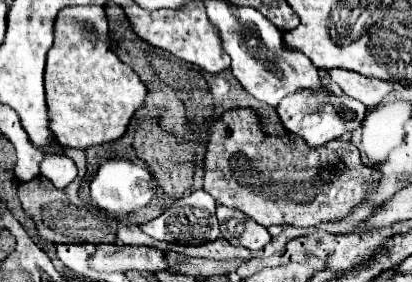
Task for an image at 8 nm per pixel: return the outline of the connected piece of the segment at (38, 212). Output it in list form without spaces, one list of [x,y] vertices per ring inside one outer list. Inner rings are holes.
[[[65,149],[65,155],[71,157],[79,169],[79,175],[73,183],[69,183],[65,189],[57,189],[47,177],[39,175],[27,183],[19,183],[19,201],[23,205],[25,215],[29,215],[35,225],[37,225],[37,233],[41,239],[51,241],[51,243],[83,243],[83,241],[93,241],[93,243],[113,243],[115,239],[115,229],[117,229],[117,221],[113,219],[113,223],[109,223],[109,217],[103,213],[95,213],[83,207],[83,201],[77,197],[77,191],[85,179],[85,153],[83,151],[75,151],[75,149]]]

